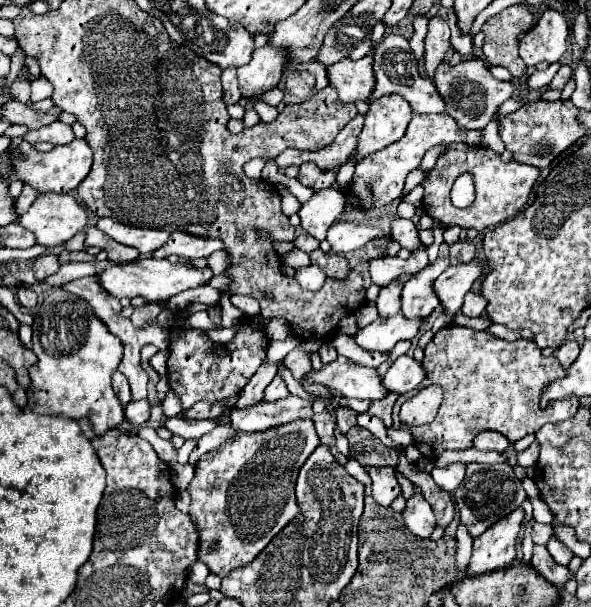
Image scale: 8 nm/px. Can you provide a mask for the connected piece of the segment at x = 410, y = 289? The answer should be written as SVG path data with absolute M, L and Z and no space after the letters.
M440 245L440 255L438 259L424 267L416 277L410 277L404 283L402 289L402 315L406 319L418 319L418 317L428 317L440 303L436 301L436 295L432 293L432 281L450 265L448 261L448 245Z

